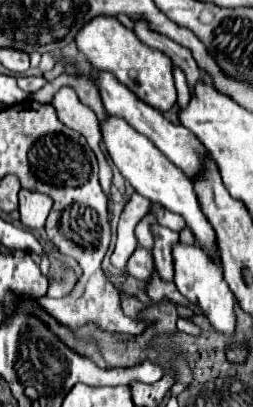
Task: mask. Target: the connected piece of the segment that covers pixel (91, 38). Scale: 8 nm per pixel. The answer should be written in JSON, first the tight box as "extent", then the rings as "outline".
{"extent":[76,16,176,112],"outline":[[[100,16],[94,18],[94,22],[88,22],[76,36],[76,46],[90,60],[94,68],[114,74],[118,82],[128,86],[130,92],[134,92],[142,102],[150,104],[152,108],[166,112],[176,104],[176,88],[174,88],[170,58],[142,44],[136,38],[136,34],[126,26],[122,26],[116,18]]]}

